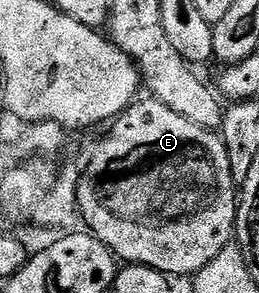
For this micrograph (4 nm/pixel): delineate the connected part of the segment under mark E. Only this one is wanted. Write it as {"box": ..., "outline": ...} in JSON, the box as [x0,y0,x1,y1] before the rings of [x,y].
{"box":[77,99,237,277],"outline":[[[154,99],[136,100],[128,109],[116,117],[113,124],[106,130],[107,138],[95,149],[87,170],[79,173],[79,186],[77,187],[77,213],[88,230],[94,233],[105,247],[109,247],[120,262],[133,265],[153,267],[157,271],[175,277],[187,277],[200,273],[225,247],[232,244],[235,237],[235,215],[237,212],[237,186],[233,179],[233,171],[229,167],[229,155],[223,146],[223,138],[218,132],[197,127],[197,123],[189,123],[185,115],[177,115],[177,111],[169,111],[165,103]]]}

